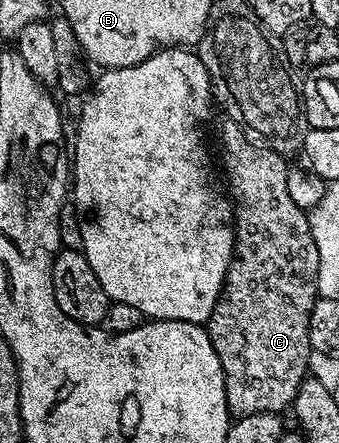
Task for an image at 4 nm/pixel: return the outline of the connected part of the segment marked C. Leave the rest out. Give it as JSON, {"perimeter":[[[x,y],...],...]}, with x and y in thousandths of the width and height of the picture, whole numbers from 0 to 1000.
{"perimeter":[[[664,275],[655,284],[652,316],[664,323],[664,397],[676,404],[670,433],[693,454],[687,587],[634,682],[634,700],[611,727],[611,747],[664,837],[678,932],[699,944],[779,930],[829,935],[838,921],[844,928],[861,914],[882,871],[914,837],[912,720],[923,684],[941,675],[941,564],[929,564],[929,537],[917,528],[903,472],[876,463],[853,427],[855,363],[811,339],[740,323],[717,293],[684,275]]]}

